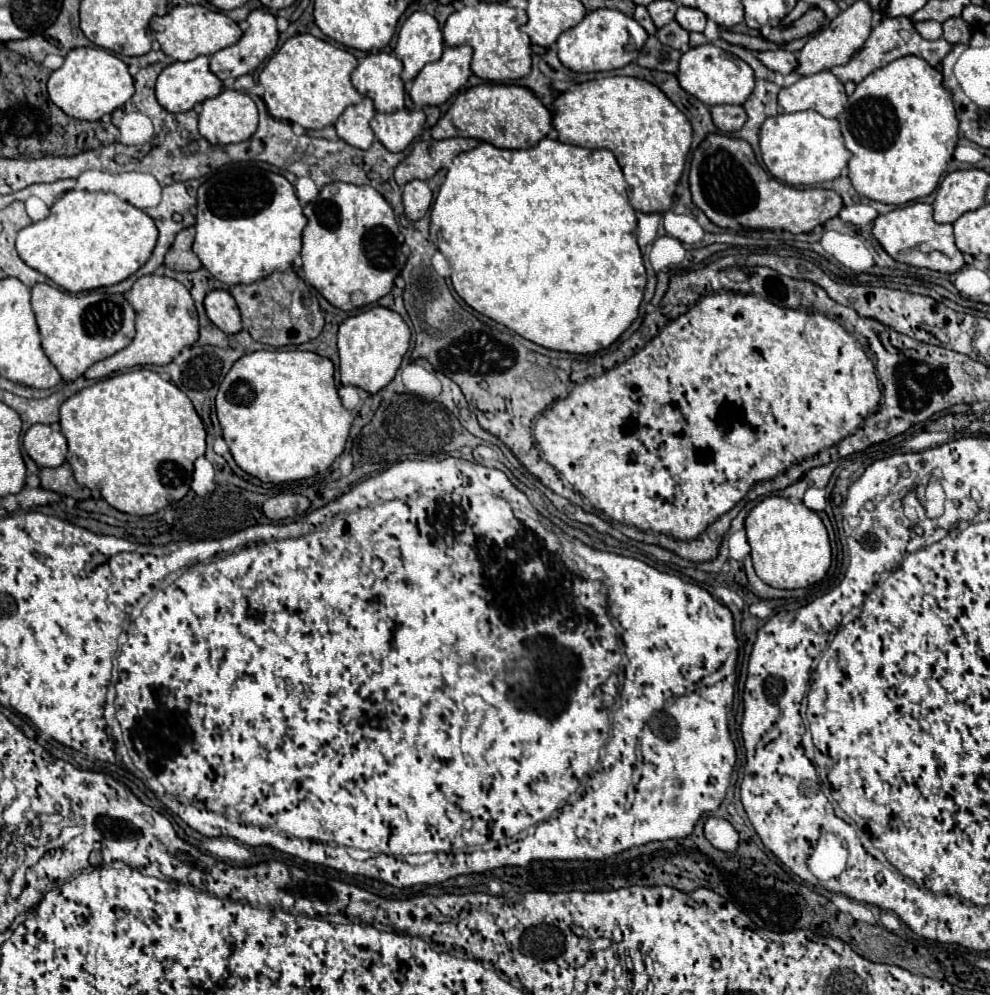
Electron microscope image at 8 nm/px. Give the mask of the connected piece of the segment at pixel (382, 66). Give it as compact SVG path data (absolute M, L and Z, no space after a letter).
M371 53L351 73L353 87L375 103L381 113L403 109L405 87L401 81L403 63L393 53Z

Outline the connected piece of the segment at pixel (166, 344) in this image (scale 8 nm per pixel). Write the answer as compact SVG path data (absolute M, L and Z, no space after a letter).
M145 275L133 283L133 287L125 293L125 297L137 313L137 323L135 323L137 335L123 351L91 365L83 375L85 379L101 379L119 369L129 369L139 365L167 365L181 353L183 347L195 345L199 339L199 321L193 299L185 289L185 285L181 285L179 281L171 277Z

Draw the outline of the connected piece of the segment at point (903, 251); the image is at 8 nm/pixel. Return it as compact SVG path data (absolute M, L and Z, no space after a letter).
M911 203L879 215L873 223L873 235L881 247L899 263L927 267L941 273L955 273L965 265L963 253L955 247L953 227L933 221L933 207L929 203Z

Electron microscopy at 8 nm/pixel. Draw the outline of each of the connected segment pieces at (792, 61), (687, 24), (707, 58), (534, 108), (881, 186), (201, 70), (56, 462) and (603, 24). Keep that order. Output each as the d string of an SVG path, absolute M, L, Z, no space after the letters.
M777 49L777 51L757 51L757 59L771 71L779 71L783 75L789 75L797 67L797 59L791 51Z
M679 7L675 21L679 21L679 25L683 29L687 29L687 31L703 31L705 29L705 23L707 23L707 17L699 9Z
M711 43L691 47L687 53L681 55L677 79L679 79L679 85L683 87L683 91L687 91L689 95L693 95L695 99L699 99L707 105L721 105L721 103L743 105L755 85L753 71L745 61L741 61L739 57L735 57Z
M483 83L455 97L449 111L431 127L431 137L439 141L451 137L473 137L499 149L529 149L535 147L549 131L551 113L533 95L533 91L517 85Z
M917 55L899 57L889 65L869 73L857 85L855 93L849 97L849 103L837 119L841 123L845 147L853 153L849 161L849 179L855 191L867 199L889 205L905 205L929 195L953 159L953 149L959 139L955 105L951 93L943 87L941 71Z
M199 55L197 59L193 61L177 61L177 63L171 63L167 65L161 75L157 77L157 85L155 85L155 95L157 95L157 101L171 113L181 113L181 111L189 111L193 109L197 103L203 103L205 99L209 97L215 97L219 95L223 89L221 85L221 79L209 69L209 57L205 55Z
M43 423L27 429L23 447L39 467L59 467L67 457L67 439Z
M597 9L587 13L585 19L575 27L561 33L561 37L557 39L559 47L557 53L561 63L571 71L577 73L611 71L635 61L647 37L649 37L647 31L643 31L643 27L633 17L615 9Z

